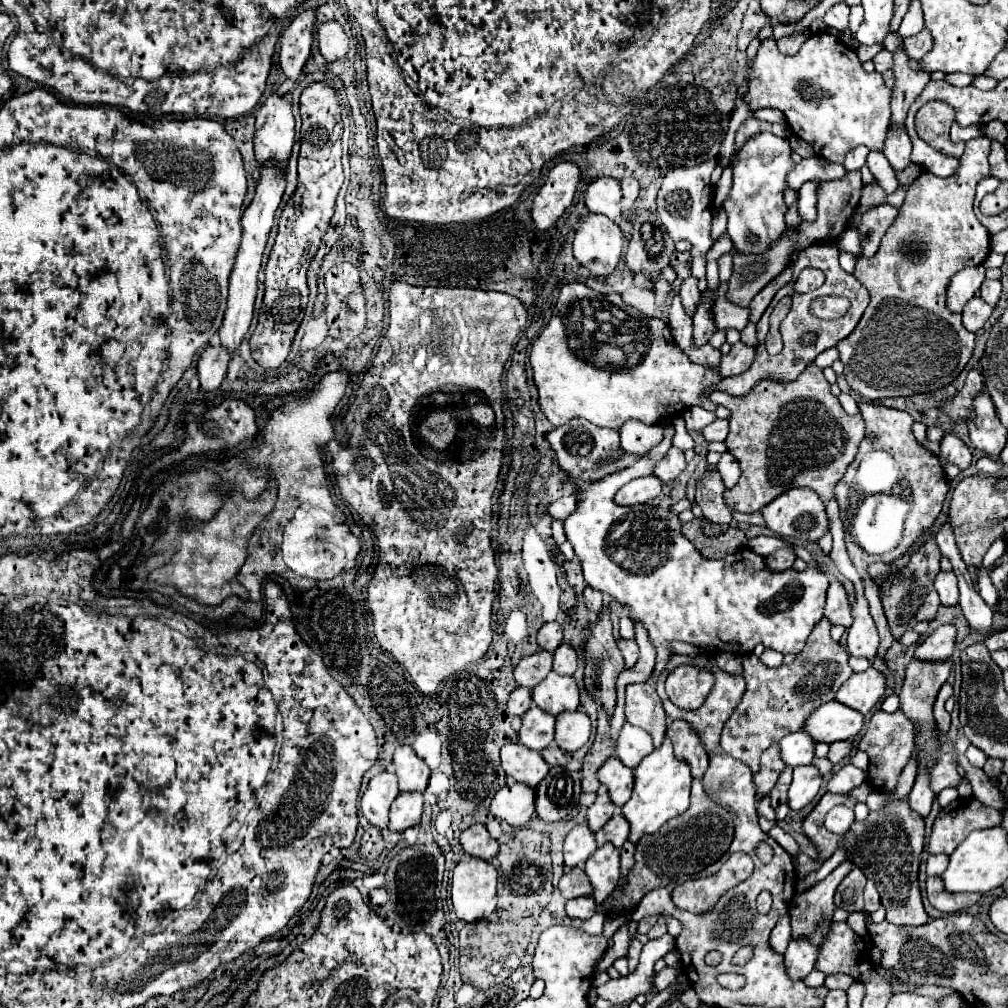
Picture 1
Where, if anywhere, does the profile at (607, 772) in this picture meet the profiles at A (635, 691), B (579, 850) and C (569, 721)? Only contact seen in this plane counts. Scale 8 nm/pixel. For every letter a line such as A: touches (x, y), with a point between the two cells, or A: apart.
A: apart
B: apart
C: apart

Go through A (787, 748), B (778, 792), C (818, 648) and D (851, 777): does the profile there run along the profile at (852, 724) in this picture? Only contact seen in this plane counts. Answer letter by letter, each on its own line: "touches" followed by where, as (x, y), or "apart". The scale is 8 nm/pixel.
A: touches (809, 735)
B: apart
C: touches (815, 709)
D: apart

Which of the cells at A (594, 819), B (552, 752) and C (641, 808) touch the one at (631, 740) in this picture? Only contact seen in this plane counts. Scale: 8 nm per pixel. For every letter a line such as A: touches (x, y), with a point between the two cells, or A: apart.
A: apart
B: apart
C: touches (644, 758)

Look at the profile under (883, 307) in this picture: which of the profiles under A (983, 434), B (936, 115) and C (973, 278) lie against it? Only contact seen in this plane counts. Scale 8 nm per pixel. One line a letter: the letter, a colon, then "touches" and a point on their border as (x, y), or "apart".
A: apart
B: touches (963, 150)
C: touches (948, 286)

